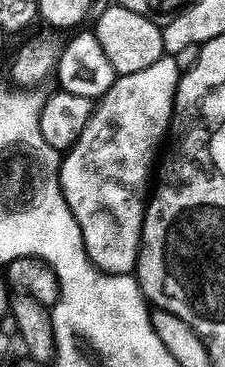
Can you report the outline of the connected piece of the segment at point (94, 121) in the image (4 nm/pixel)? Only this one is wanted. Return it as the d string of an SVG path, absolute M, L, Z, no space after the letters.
M163 56L156 60L156 64L148 64L148 68L140 72L117 75L112 88L108 88L108 92L93 107L84 132L65 151L60 162L62 194L82 233L86 257L108 274L130 274L138 265L138 244L142 240L142 217L146 215L148 187L160 147L174 117L174 94L178 90L180 77L178 61L177 57Z

